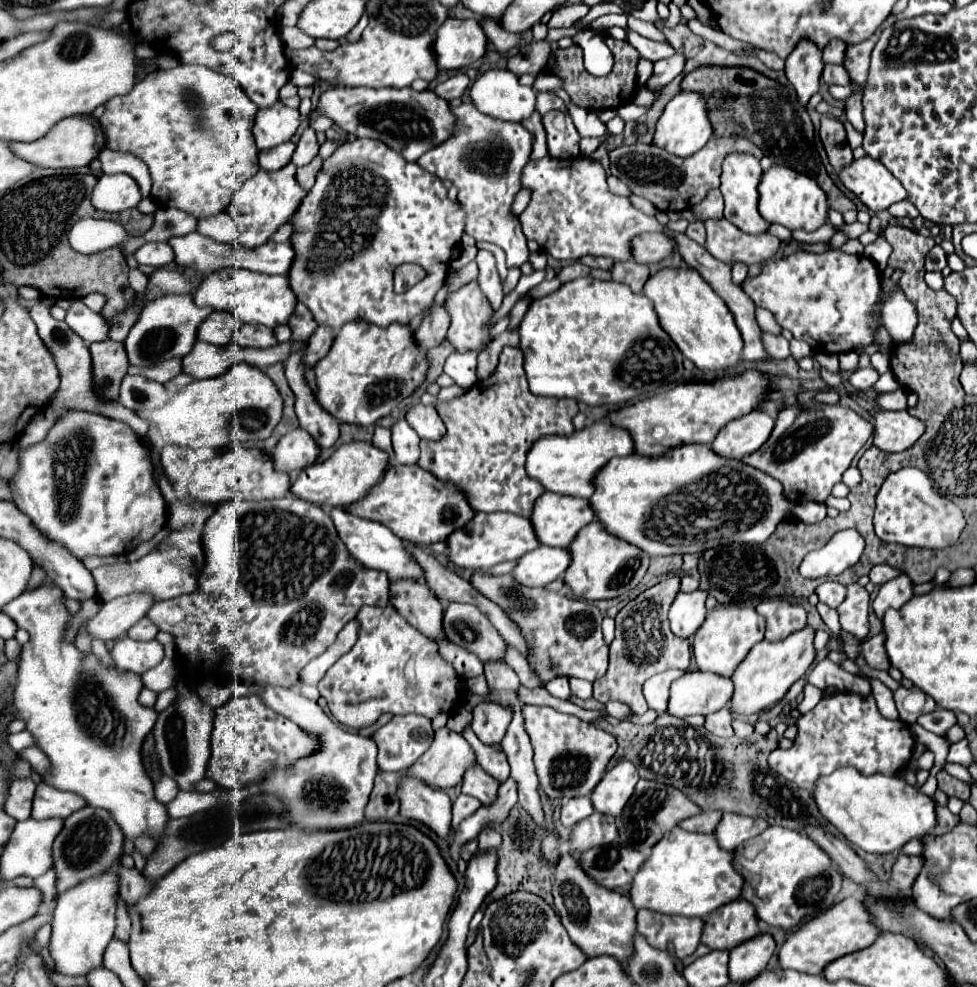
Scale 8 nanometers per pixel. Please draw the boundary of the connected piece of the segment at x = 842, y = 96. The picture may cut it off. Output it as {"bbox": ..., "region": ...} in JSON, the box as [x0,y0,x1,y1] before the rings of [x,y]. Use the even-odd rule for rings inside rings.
{"bbox":[829,83,864,100],"region":[[[850,83],[847,86],[831,85],[829,86],[829,93],[834,99],[845,100],[855,91],[863,91],[864,86],[857,83]]]}

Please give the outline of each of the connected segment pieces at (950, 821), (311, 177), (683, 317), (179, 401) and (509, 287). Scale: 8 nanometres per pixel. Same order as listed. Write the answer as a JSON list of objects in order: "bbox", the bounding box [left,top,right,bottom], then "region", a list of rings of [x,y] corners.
[{"bbox":[933,805,959,837],"region":[[[937,805],[937,815],[939,815],[937,829],[933,829],[933,835],[935,835],[935,837],[953,831],[953,829],[959,825],[959,815],[953,815],[949,809],[945,809],[945,807],[941,807],[941,805]]]},{"bbox":[297,155,321,191],"region":[[[315,155],[315,159],[309,163],[309,165],[305,165],[305,167],[299,167],[297,169],[297,181],[301,181],[301,185],[305,187],[305,191],[309,191],[311,189],[311,185],[313,185],[313,181],[315,181],[315,175],[317,175],[317,171],[321,169],[321,157],[319,155]]]},{"bbox":[643,269,743,371],"region":[[[661,269],[649,277],[643,293],[653,301],[661,327],[679,351],[701,371],[723,371],[741,361],[743,339],[725,301],[703,281],[695,269]]]},{"bbox":[149,365,283,449],"region":[[[233,365],[227,373],[213,379],[193,381],[173,395],[163,407],[149,415],[161,439],[179,447],[223,449],[233,443],[265,441],[281,419],[283,399],[273,381],[259,369],[249,365]]]},{"bbox":[503,268,521,295],"region":[[[519,268],[508,269],[508,275],[503,282],[503,292],[505,295],[510,293],[517,285],[521,276],[521,271]]]}]

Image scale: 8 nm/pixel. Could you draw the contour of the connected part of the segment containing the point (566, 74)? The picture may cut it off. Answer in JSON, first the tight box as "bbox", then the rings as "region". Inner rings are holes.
{"bbox":[555,37,637,111],"region":[[[605,37],[607,47],[611,49],[615,57],[615,67],[607,77],[593,77],[587,73],[583,67],[583,51],[579,45],[571,45],[567,49],[557,49],[557,69],[555,75],[559,75],[565,81],[565,91],[573,99],[575,105],[585,107],[589,111],[599,111],[599,109],[619,109],[621,105],[627,105],[637,91],[637,73],[635,73],[635,63],[637,63],[637,49],[629,45],[627,41],[617,41],[613,37]],[[601,103],[621,103],[621,105],[601,105]]]}

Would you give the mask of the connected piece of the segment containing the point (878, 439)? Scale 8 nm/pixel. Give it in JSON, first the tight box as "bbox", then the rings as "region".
{"bbox":[873,411,923,453],"region":[[[879,411],[875,415],[873,445],[887,453],[905,451],[921,437],[923,431],[923,423],[907,411]]]}

